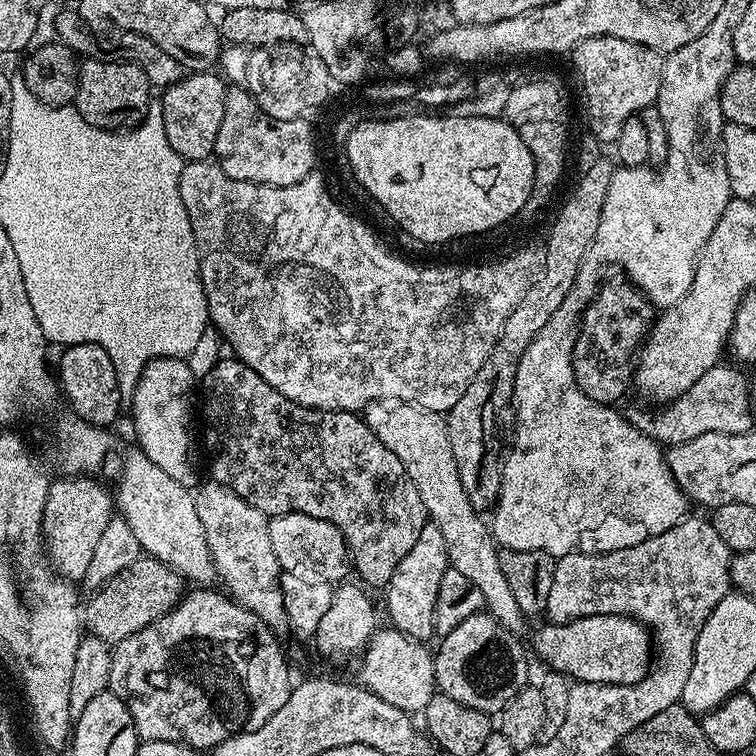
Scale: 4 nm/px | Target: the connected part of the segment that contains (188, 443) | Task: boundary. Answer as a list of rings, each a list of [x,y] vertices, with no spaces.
[[[159,356],[142,370],[138,378],[138,386],[134,386],[134,394],[130,398],[132,404],[132,428],[136,431],[135,443],[141,452],[154,462],[174,482],[182,482],[182,486],[195,489],[196,484],[196,448],[192,445],[192,396],[194,400],[194,377],[187,359],[179,356]]]

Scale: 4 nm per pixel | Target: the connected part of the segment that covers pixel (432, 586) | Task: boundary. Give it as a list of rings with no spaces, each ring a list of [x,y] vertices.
[[[429,522],[425,524],[422,534],[418,534],[418,542],[414,542],[406,558],[398,562],[398,570],[394,570],[386,586],[385,592],[388,593],[384,600],[388,603],[391,627],[421,642],[428,642],[434,636],[434,606],[438,602],[438,586],[442,586],[442,574],[449,567],[446,542],[442,542],[438,526]]]

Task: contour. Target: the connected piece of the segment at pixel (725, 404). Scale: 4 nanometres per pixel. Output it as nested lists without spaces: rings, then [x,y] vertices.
[[[724,362],[716,363],[702,378],[676,400],[657,407],[657,412],[640,408],[631,413],[632,424],[661,446],[690,442],[698,434],[742,434],[753,431],[752,400],[748,397],[748,380],[736,368],[727,368]]]

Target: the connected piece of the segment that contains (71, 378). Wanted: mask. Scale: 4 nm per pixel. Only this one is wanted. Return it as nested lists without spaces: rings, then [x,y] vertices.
[[[69,344],[60,356],[60,376],[58,372],[58,388],[64,391],[68,404],[79,419],[87,424],[95,424],[98,428],[108,428],[116,420],[120,412],[120,387],[118,374],[114,374],[114,362],[110,362],[110,354],[102,350],[102,346],[93,344]]]

